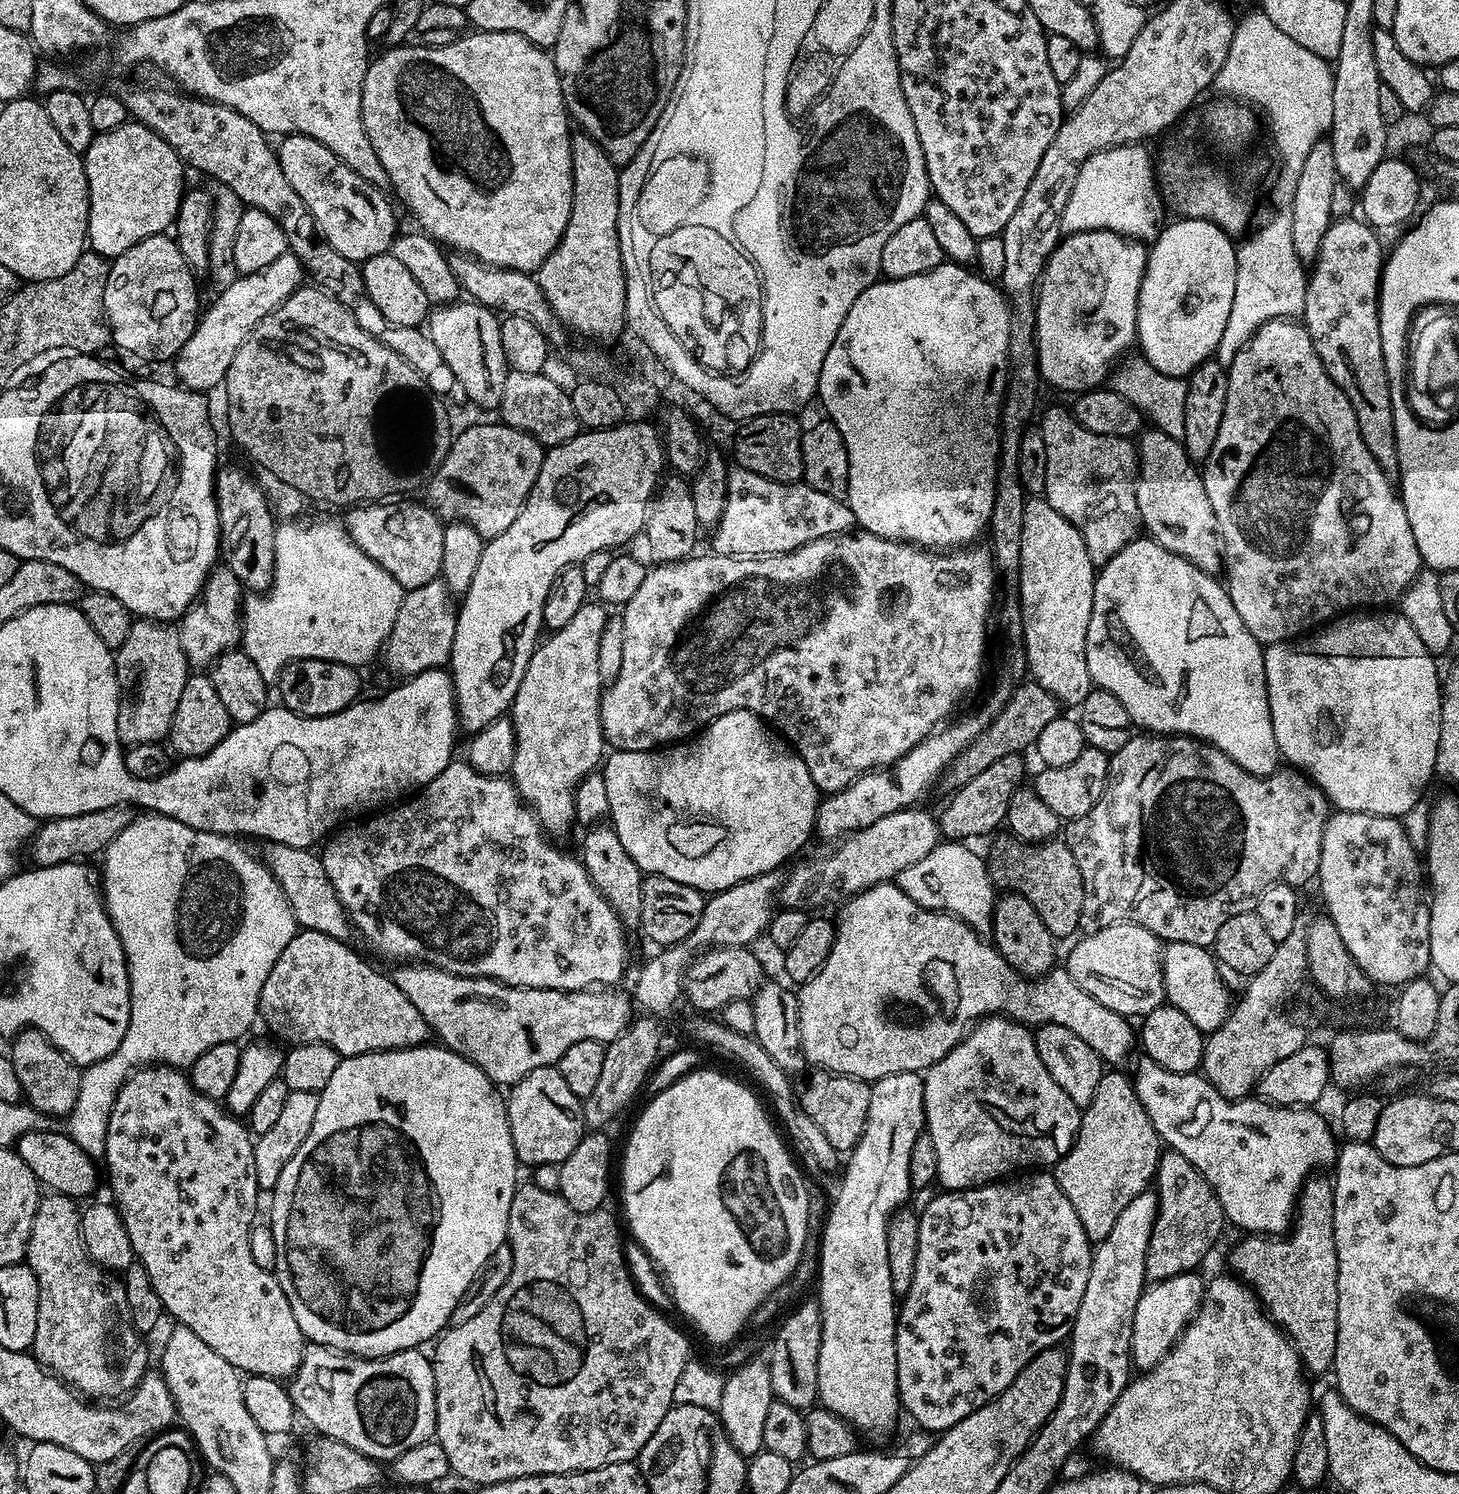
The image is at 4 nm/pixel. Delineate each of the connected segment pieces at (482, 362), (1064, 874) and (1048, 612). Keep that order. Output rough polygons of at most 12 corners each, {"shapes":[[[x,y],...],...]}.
{"shapes":[[[433,307],[427,334],[465,397],[499,409],[510,371],[501,317]],[[995,837],[988,877],[1075,937],[1084,887],[1060,838]],[[1043,498],[1024,501],[1026,672],[1061,705],[1094,687],[1097,565]]]}

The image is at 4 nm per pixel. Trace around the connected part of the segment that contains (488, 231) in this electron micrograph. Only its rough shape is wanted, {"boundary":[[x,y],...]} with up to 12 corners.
{"boundary":[[373,59],[360,117],[449,249],[535,273],[572,205],[555,59]]}

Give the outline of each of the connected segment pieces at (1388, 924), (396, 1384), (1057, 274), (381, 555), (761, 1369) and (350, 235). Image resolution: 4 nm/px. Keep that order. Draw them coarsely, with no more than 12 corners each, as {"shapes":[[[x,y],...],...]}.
{"shapes":[[[1333,811],[1318,873],[1369,980],[1429,971],[1426,872],[1397,817]],[[309,1343],[299,1419],[372,1460],[436,1434],[431,1359]],[[1057,244],[1034,299],[1041,381],[1099,389],[1137,343],[1148,253]],[[365,502],[348,537],[404,589],[440,576],[445,521],[427,503]],[[749,1358],[727,1373],[718,1424],[746,1458],[764,1448],[770,1370]],[[309,136],[282,174],[324,241],[357,262],[398,235],[393,201]]]}

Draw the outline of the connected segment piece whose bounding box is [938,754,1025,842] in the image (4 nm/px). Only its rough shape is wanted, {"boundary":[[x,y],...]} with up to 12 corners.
{"boundary":[[1006,754],[951,793],[938,816],[952,842],[1007,821],[1025,783],[1023,755]]}

